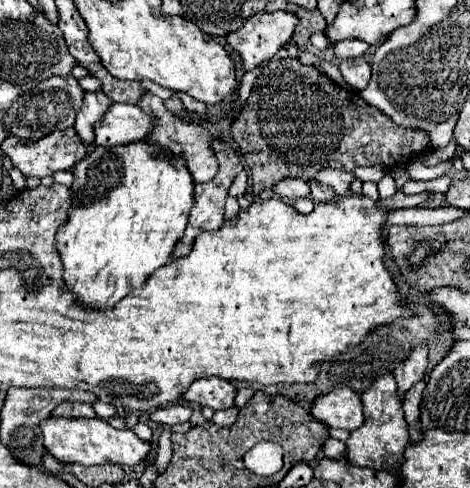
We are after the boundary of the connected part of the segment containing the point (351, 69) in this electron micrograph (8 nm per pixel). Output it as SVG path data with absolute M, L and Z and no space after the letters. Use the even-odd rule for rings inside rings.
M351 58L351 60L343 60L339 64L339 70L345 78L345 82L349 86L353 86L355 90L363 90L369 80L371 80L371 66L365 62L365 58Z

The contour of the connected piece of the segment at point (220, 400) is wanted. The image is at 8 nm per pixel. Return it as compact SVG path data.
M209 376L207 380L195 380L187 392L183 392L181 400L187 404L209 406L213 410L225 410L233 406L235 386L219 376Z

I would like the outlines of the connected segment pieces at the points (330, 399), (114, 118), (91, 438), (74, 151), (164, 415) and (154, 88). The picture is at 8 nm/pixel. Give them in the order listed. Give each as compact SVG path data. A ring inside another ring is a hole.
M333 388L331 392L321 394L313 402L311 414L329 428L343 428L349 432L363 424L361 400L351 388Z
M111 104L105 118L95 124L95 144L119 146L145 140L151 124L155 124L155 116L147 116L139 106Z
M55 418L41 420L45 448L59 462L79 462L83 466L95 464L137 464L147 458L151 446L135 436L133 430L117 430L103 418Z
M73 128L51 132L49 136L43 136L37 142L27 142L15 136L7 136L7 140L3 140L1 144L1 150L11 158L13 166L19 168L27 178L45 178L45 176L53 176L59 170L71 170L87 154L87 148L83 146L81 138Z
M173 404L173 406L167 406L167 408L159 408L151 414L151 420L155 422L161 422L161 424L183 424L191 418L191 406L187 404Z
M141 80L139 84L143 84L143 88L147 88L149 92L153 92L153 94L157 94L159 98L163 98L163 100L167 100L167 98L171 98L171 96L175 96L171 90L165 90L163 86L159 86L159 84L155 84L155 82L151 82L151 80Z

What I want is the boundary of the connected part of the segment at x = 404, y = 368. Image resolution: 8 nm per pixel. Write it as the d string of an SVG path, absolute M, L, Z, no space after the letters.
M419 344L419 348L415 348L415 352L411 352L411 356L407 356L407 360L399 364L399 368L395 368L395 380L401 398L415 382L423 380L427 370L427 352L429 352L427 344Z

